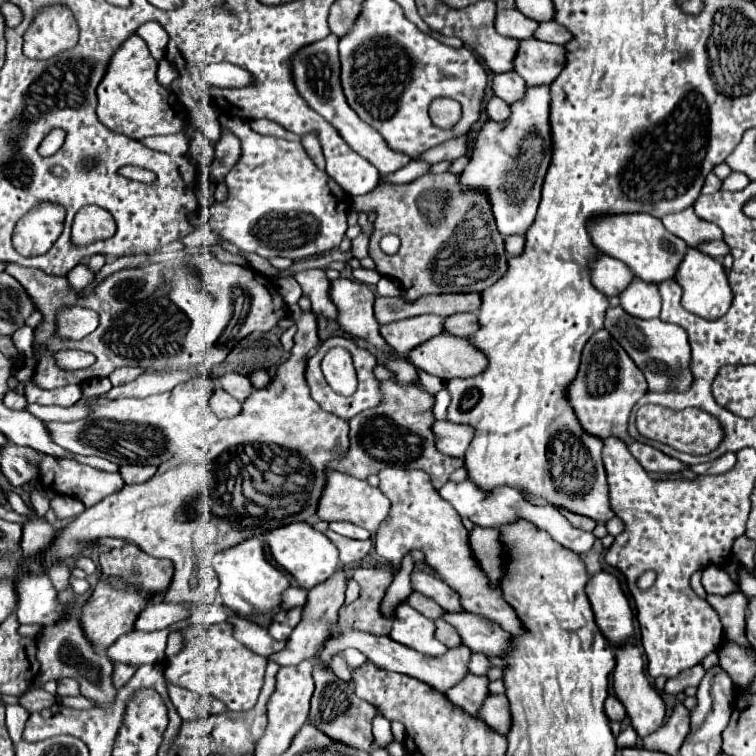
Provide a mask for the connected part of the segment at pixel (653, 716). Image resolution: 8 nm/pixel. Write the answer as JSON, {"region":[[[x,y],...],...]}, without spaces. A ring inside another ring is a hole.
{"region":[[[628,638],[620,648],[614,648],[614,656],[616,656],[616,668],[612,672],[614,678],[614,692],[620,698],[620,702],[624,702],[628,716],[632,720],[632,726],[636,728],[638,736],[644,738],[646,734],[650,734],[652,730],[660,728],[666,716],[666,706],[664,700],[660,698],[660,694],[656,692],[656,688],[648,682],[646,674],[644,674],[644,660],[642,652],[634,644],[634,638]]]}

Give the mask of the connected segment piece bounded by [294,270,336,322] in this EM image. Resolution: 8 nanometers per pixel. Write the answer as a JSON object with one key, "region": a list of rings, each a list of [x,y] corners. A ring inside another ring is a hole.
{"region":[[[304,270],[298,272],[296,282],[302,286],[304,296],[312,302],[312,312],[316,316],[324,316],[328,322],[336,322],[336,306],[330,300],[330,280],[324,270]]]}

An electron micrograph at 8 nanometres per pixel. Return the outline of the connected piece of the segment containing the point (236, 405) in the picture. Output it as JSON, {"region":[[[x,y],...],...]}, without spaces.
{"region":[[[216,386],[216,394],[210,398],[210,408],[218,418],[234,418],[242,410],[242,402],[232,398],[228,392],[224,392],[220,386]]]}

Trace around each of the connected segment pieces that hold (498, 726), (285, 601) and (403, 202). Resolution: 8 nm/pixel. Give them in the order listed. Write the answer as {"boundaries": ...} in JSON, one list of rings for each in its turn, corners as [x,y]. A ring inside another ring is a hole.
{"boundaries":[[[[490,694],[488,702],[484,702],[480,710],[480,718],[498,734],[508,736],[512,728],[512,714],[508,706],[508,698],[504,694]]],[[[288,586],[280,596],[280,608],[282,610],[292,610],[292,608],[302,610],[306,604],[306,596],[308,596],[308,590],[298,588],[298,586]]],[[[442,172],[442,174],[426,174],[408,184],[380,184],[376,190],[354,198],[354,210],[370,214],[374,210],[374,234],[370,238],[370,256],[376,262],[376,270],[382,276],[390,276],[402,284],[404,296],[408,302],[418,300],[426,294],[446,294],[446,292],[482,292],[494,282],[498,282],[508,270],[508,258],[504,250],[504,240],[496,230],[492,204],[484,190],[468,190],[468,186],[460,184],[460,174]],[[386,234],[396,234],[402,240],[398,254],[388,256],[380,250],[380,238]]]]}

